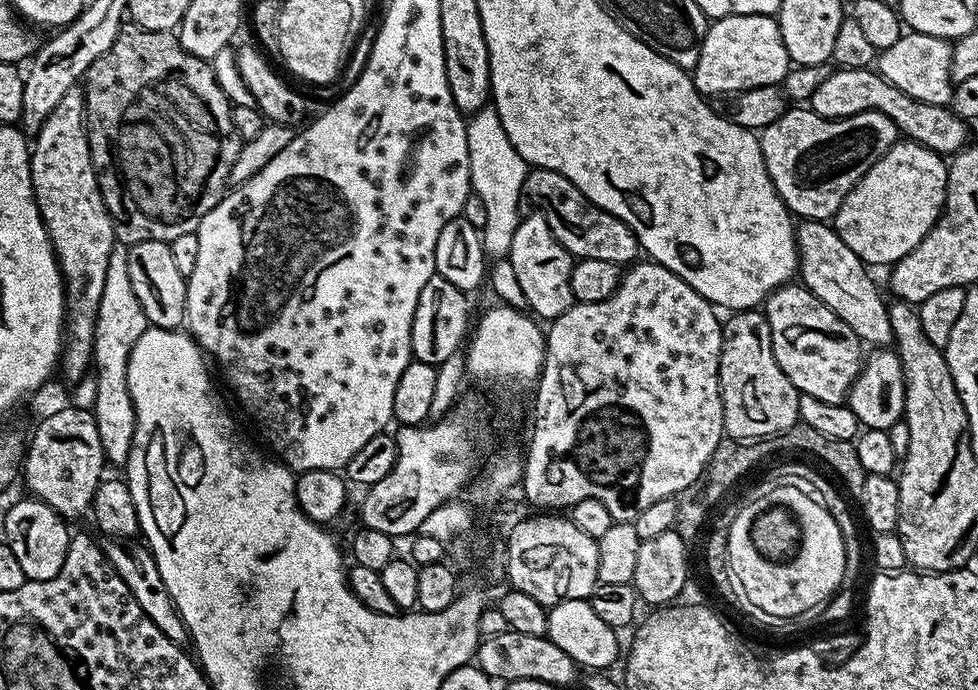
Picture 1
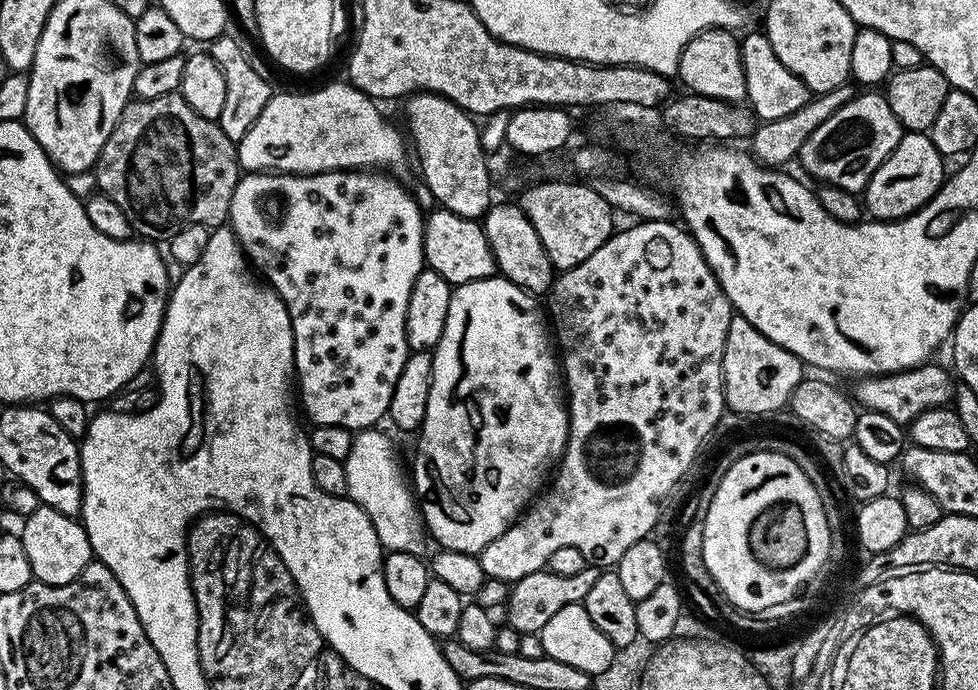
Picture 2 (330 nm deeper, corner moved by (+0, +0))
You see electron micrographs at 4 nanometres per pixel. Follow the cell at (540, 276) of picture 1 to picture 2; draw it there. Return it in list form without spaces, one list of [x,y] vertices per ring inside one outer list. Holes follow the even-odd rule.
[[[437,207],[424,221],[424,262],[453,286],[497,275],[496,259],[480,220],[467,220],[450,210]]]

